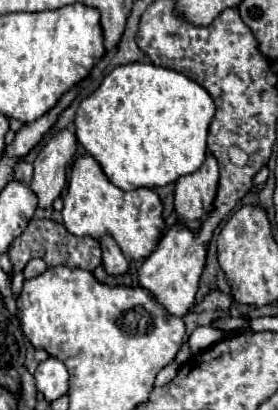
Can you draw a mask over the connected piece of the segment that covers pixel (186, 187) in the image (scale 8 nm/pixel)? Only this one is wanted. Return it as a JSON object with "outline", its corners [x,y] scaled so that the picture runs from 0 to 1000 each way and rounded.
{"outline":[[[741,378],[734,402],[683,422],[662,427],[633,441],[633,466],[626,466],[626,505],[647,529],[683,559],[719,554],[719,534],[741,529],[741,520],[763,510],[763,490],[777,480],[784,461],[784,398],[770,378]]]}

